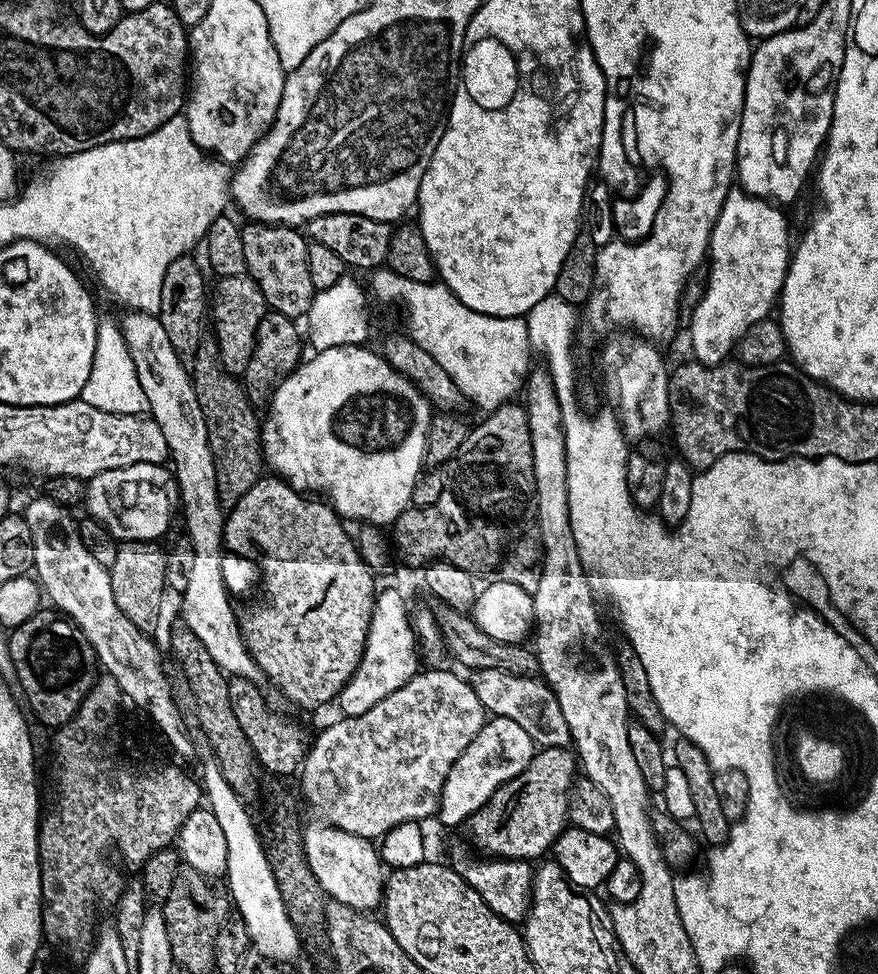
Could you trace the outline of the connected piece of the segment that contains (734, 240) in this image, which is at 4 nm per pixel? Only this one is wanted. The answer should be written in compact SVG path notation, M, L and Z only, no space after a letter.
M733 190L728 193L726 202L722 206L722 210L718 214L718 222L712 224L712 237L708 243L707 259L712 260L712 269L708 272L708 289L704 292L704 297L696 304L696 309L692 312L692 352L697 361L702 364L723 364L733 355L734 349L739 344L742 337L746 334L746 330L750 330L750 326L754 326L754 322L769 319L768 312L777 307L780 299L780 291L782 286L789 279L788 261L790 259L790 240L788 244L788 220L784 217L785 209L777 206L770 200L763 200L757 196L751 196L749 192L743 190Z

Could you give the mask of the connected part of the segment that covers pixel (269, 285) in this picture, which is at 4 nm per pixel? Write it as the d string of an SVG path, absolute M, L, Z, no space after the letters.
M245 223L240 229L242 246L246 253L248 275L262 290L265 305L278 314L286 314L299 321L307 317L317 290L310 282L307 250L309 241L299 227L286 224Z

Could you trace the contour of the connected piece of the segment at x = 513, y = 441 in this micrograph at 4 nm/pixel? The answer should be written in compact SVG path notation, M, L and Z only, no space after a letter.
M509 402L501 408L491 409L485 416L488 417L477 428L473 427L469 431L466 442L462 442L460 453L454 459L448 461L446 465L446 486L442 490L438 502L434 502L434 506L426 506L425 508L410 506L394 521L394 529L396 528L396 540L394 536L395 551L397 548L400 551L401 558L412 568L420 570L437 560L445 560L454 566L462 566L462 570L473 574L488 572L491 568L499 569L510 545L533 523L536 515L536 479L534 478L534 454L532 453L530 426L528 425L528 409L523 403Z

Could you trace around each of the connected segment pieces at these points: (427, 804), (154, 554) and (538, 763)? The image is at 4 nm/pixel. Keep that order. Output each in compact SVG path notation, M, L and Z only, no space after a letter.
M440 670L417 672L402 690L394 690L366 714L339 718L311 741L298 781L309 806L316 811L313 813L324 823L350 834L383 838L400 823L424 822L427 816L437 815L446 778L466 746L484 728L486 711L477 696L469 708L460 704L456 688L465 679L463 675L436 671Z
M126 540L115 545L116 553L112 556L110 574L110 590L114 590L114 602L118 602L118 610L126 614L130 620L145 634L160 624L160 611L164 608L164 592L168 588L166 582L166 562L168 561L165 549L159 543L151 540Z
M571 747L540 748L522 774L503 784L473 816L468 817L466 829L472 835L471 847L485 857L497 860L536 862L547 857L552 851L552 843L569 827L568 795L572 793L577 776L578 757Z

